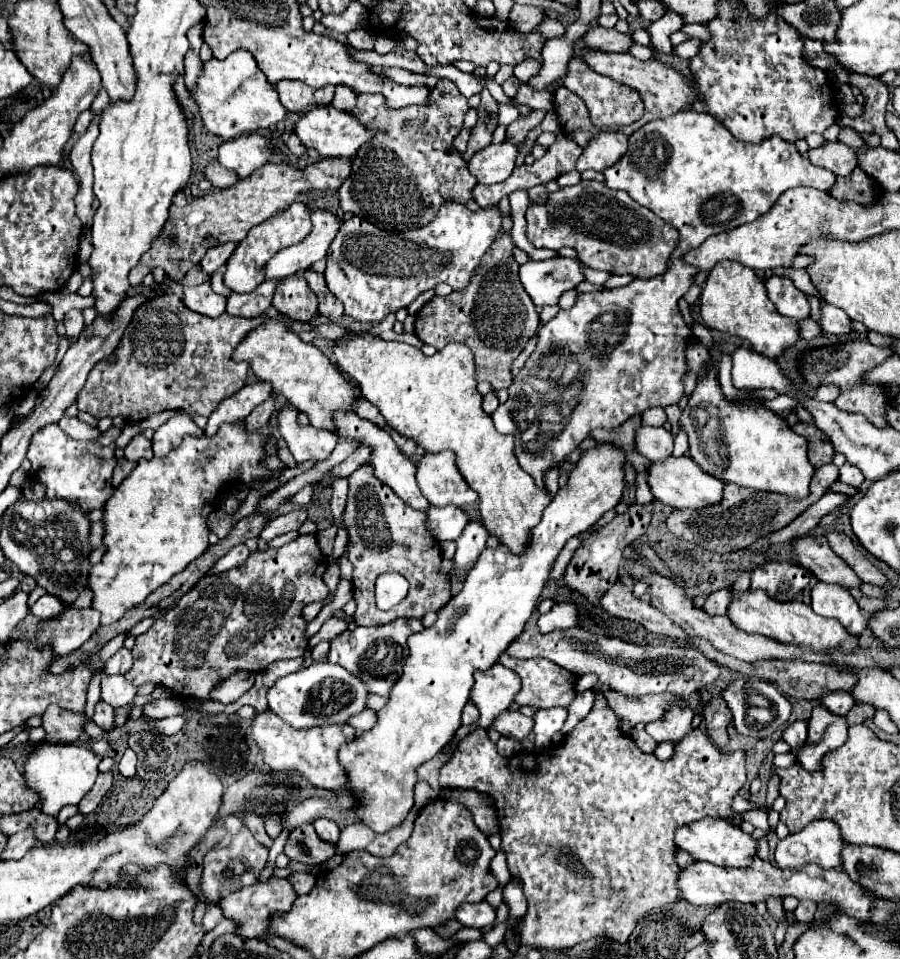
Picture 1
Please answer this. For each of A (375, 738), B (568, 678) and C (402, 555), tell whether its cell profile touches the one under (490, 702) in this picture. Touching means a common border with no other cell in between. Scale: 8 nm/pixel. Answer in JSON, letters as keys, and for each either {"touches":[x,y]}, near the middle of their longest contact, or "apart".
{"A":{"touches":[473,678]},"B":{"touches":[515,673]},"C":"apart"}

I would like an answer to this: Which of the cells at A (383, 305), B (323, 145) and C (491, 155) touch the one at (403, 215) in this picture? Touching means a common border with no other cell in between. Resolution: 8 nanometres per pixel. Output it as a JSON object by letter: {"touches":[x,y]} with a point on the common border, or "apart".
{"A":{"touches":[408,230]},"B":{"touches":[367,127]},"C":{"touches":[471,173]}}

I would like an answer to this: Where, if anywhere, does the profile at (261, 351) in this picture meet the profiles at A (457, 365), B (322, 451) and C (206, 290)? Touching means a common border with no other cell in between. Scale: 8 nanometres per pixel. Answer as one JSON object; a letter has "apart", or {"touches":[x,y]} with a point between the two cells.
{"A":{"touches":[347,377]},"B":{"touches":[321,429]},"C":"apart"}

